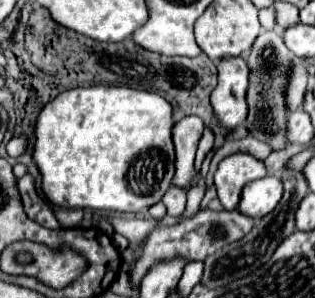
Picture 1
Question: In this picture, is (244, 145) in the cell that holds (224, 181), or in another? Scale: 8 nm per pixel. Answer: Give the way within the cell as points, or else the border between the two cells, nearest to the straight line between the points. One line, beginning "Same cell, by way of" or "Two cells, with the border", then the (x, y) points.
Two cells, with the border (213, 173), (225, 157), (235, 153), (249, 153), (249, 155), (253, 155), (259, 161), (264, 161)

